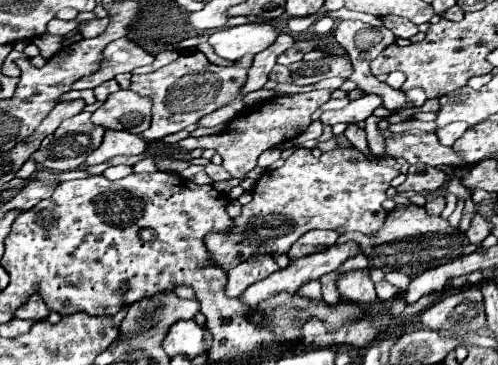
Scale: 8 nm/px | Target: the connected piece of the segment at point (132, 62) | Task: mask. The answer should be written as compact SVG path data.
M128 37L116 39L104 49L102 69L96 71L94 75L88 75L88 77L82 77L80 81L76 81L72 85L72 89L94 89L100 83L114 79L118 73L130 73L132 69L136 69L140 65L150 65L152 61L154 61L154 57L148 51L144 51L140 45L130 41Z

